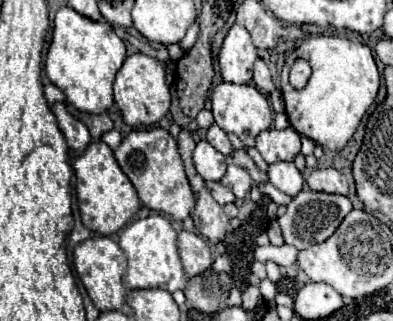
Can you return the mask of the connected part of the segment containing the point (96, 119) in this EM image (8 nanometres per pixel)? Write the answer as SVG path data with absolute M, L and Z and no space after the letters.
M68 106L68 112L70 112L74 118L78 118L80 122L86 124L86 128L90 130L90 134L92 134L94 140L98 140L98 138L100 138L102 134L106 134L108 130L112 130L112 120L110 120L110 116L108 116L106 112L102 112L102 114L86 114L86 112L76 110L74 106Z

